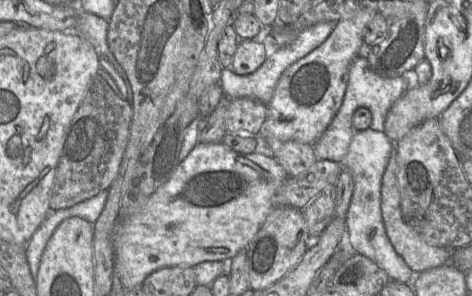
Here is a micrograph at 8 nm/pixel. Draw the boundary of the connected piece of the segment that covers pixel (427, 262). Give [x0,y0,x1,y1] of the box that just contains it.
[381,146,454,274]

